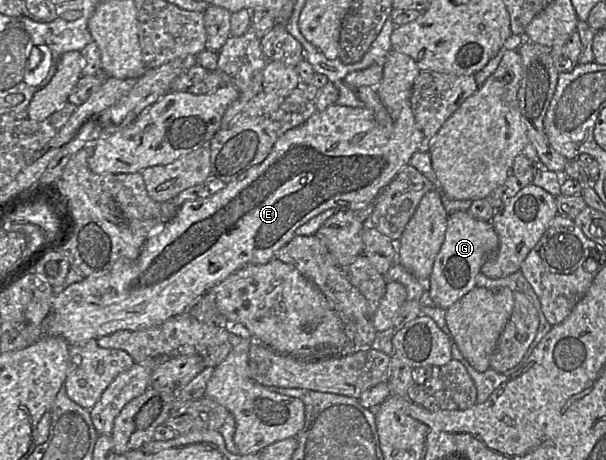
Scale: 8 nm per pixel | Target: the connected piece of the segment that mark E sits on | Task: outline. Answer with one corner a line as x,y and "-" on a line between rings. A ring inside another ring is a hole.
334,104
322,112
317,111
305,123
288,130
279,137
271,152
262,163
252,167
234,181
227,183
223,189
212,196
181,203
172,219
165,222
154,232
151,232
136,259
118,260
111,269
103,270
95,275
86,277
80,282
64,285
64,287
60,288
53,298
48,314
40,322
42,334
45,334
45,336
60,336
71,346
74,346
90,339
97,340
100,337
120,330
134,331
146,329
159,325
175,315
189,311
208,291
235,271
246,265
265,264
274,259
275,253
297,235
297,229
313,217
328,209
352,211
372,203
395,176
409,164
413,154
424,146
427,146
425,137
417,126
411,105
404,107
397,115
393,115
391,124
381,124
378,122
372,110
365,106
355,108

